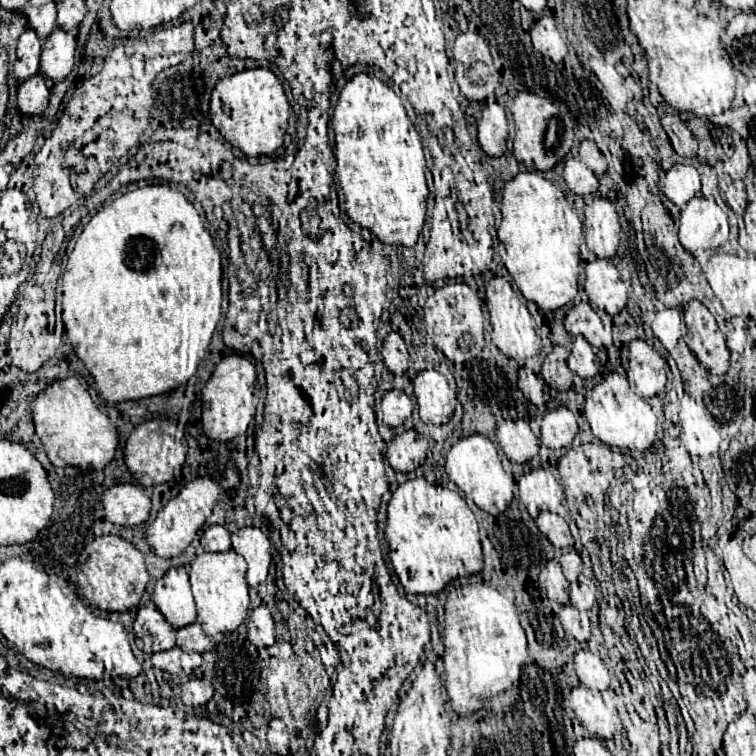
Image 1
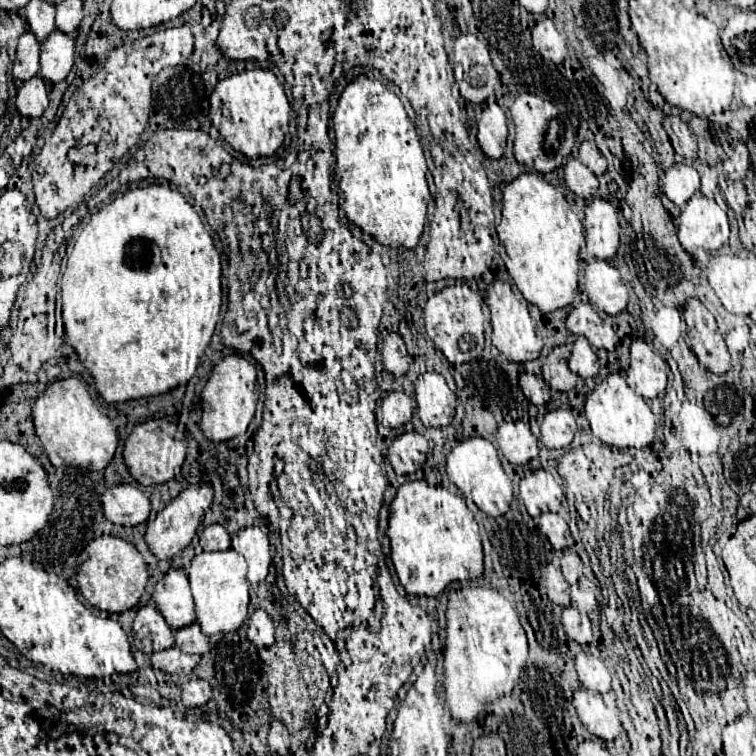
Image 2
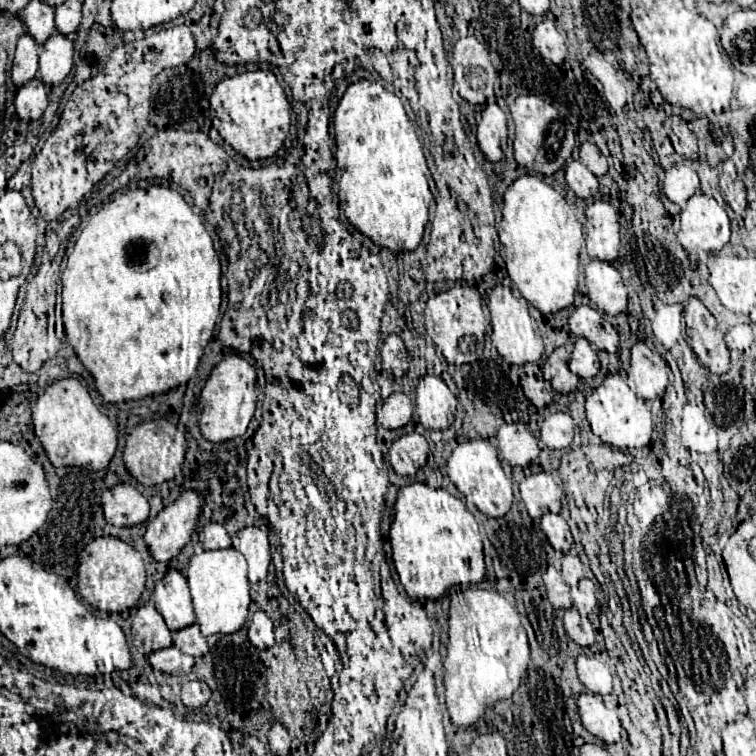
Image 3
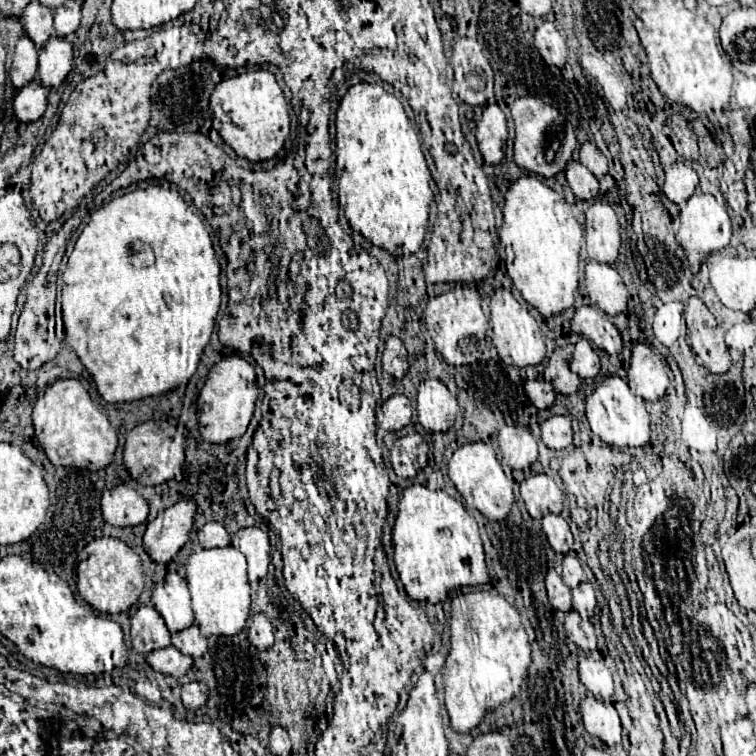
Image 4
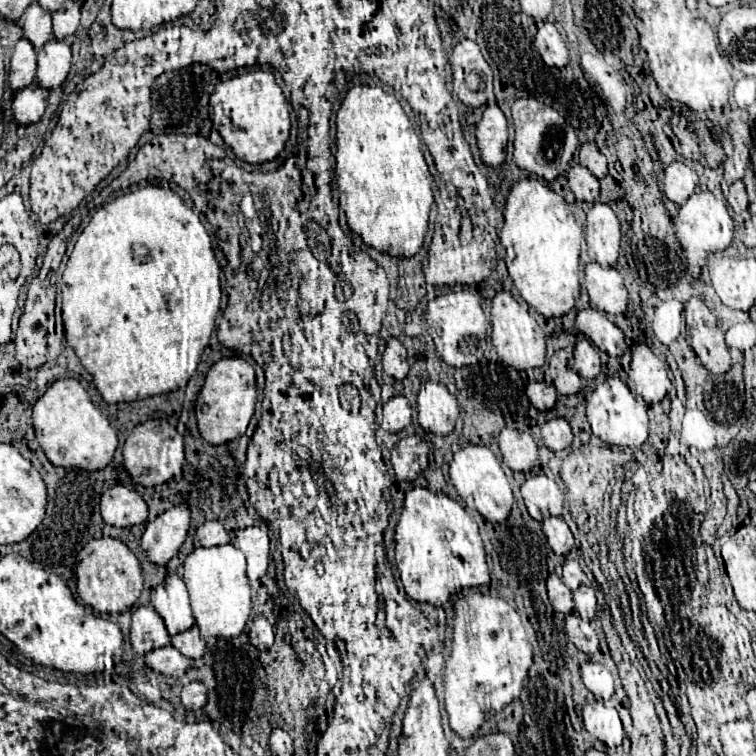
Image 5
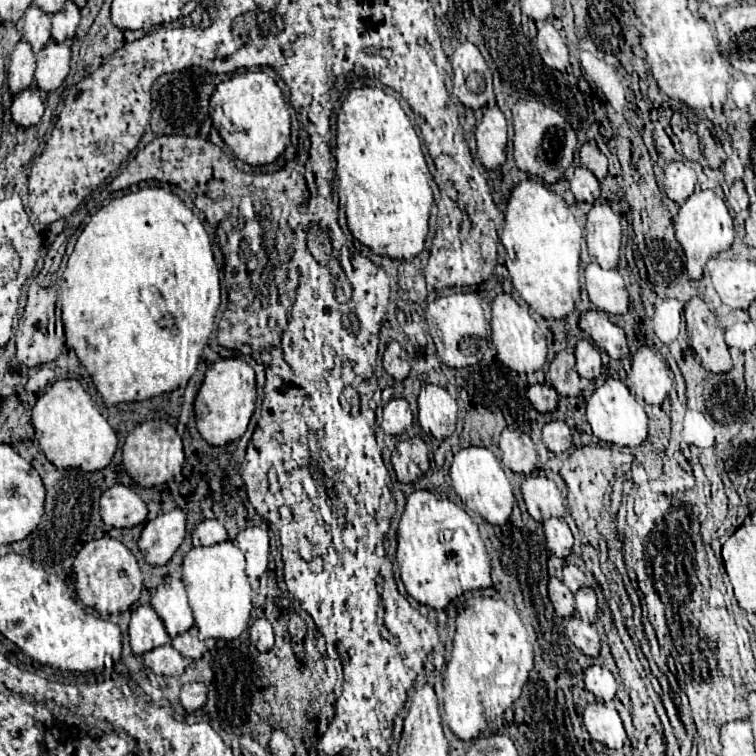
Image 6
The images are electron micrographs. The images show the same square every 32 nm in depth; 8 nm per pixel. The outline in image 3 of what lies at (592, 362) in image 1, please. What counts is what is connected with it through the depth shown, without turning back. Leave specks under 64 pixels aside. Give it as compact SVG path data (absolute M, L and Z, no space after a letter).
M578 338L570 358L570 370L580 378L592 378L600 370L600 360L586 338Z

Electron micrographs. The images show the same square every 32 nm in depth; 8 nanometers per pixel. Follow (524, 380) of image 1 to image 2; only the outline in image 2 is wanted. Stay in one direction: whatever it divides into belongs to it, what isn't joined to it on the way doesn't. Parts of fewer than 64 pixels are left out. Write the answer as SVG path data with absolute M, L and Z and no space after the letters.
M526 370L520 372L520 388L522 388L524 396L536 406L542 406L550 400L550 386L542 378L536 378L534 374L530 374Z

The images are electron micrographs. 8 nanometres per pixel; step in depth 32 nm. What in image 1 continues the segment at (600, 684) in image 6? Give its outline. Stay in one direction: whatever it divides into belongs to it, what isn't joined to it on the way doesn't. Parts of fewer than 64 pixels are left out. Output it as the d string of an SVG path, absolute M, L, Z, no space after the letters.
M578 650L574 654L574 668L580 678L580 684L600 692L608 690L612 680L612 670L600 660L598 654L590 650Z

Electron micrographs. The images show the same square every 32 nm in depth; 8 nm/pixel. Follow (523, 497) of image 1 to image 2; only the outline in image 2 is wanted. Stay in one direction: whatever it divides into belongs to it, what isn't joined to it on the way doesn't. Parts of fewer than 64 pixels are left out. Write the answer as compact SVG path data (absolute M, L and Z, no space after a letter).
M536 470L520 480L520 500L532 518L542 512L558 512L564 500L562 486L546 470Z

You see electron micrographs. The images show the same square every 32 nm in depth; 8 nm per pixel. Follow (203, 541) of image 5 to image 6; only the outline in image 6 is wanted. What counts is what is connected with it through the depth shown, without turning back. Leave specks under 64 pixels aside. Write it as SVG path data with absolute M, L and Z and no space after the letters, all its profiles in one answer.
M218 520L200 522L194 530L194 536L198 538L198 542L202 546L214 546L214 544L220 544L220 542L228 540L228 534L226 534L224 526Z

